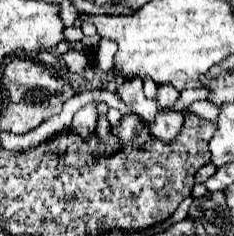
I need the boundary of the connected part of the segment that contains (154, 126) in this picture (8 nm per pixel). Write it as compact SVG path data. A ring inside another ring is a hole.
M159 110L159 114L151 122L151 132L157 134L157 138L169 142L177 138L177 132L181 132L181 124L183 124L183 116L179 112Z

